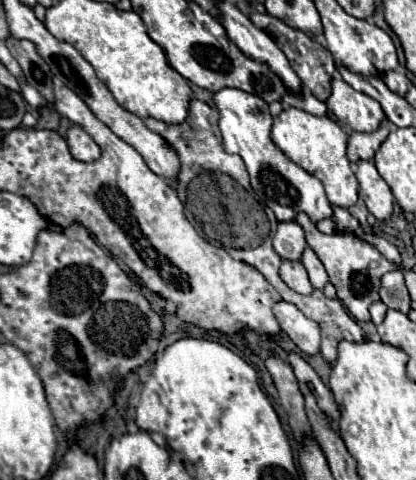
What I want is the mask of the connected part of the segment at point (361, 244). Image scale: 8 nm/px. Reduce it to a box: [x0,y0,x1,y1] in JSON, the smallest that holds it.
[294,214,396,320]

